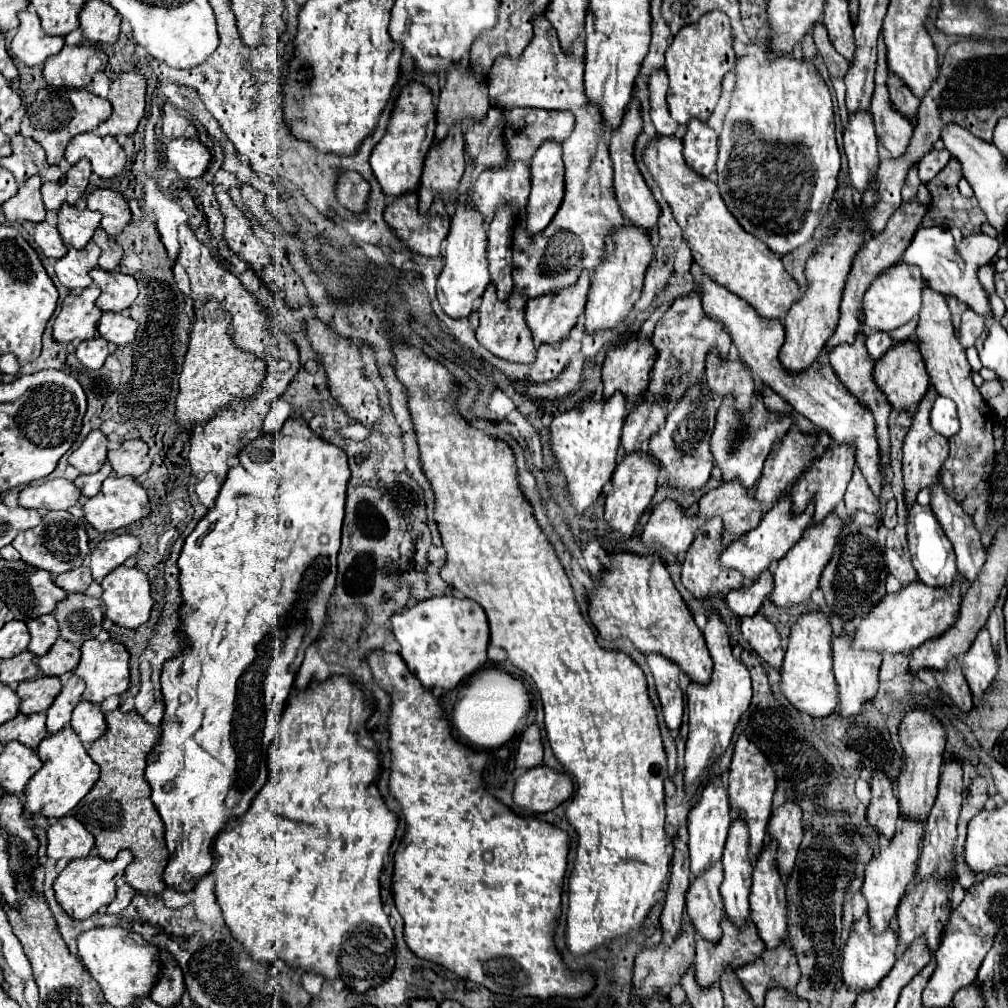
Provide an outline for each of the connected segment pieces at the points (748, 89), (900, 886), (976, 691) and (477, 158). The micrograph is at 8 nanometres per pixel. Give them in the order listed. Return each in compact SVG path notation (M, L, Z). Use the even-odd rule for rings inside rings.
M756 38L746 48L746 56L736 62L738 82L724 118L718 150L718 188L740 226L762 240L774 254L786 256L812 240L814 230L828 214L838 186L840 152L834 138L834 112L828 86L818 70L790 56L772 56L768 42Z
M898 824L898 832L894 836L894 840L880 850L878 858L872 858L872 862L866 866L866 876L864 876L864 886L862 886L862 896L866 900L866 914L870 920L870 930L874 934L882 934L890 928L892 918L896 914L896 908L902 900L902 896L906 894L910 880L914 880L914 872L916 872L916 862L920 856L920 848L918 848L918 836L922 836L922 832L918 832L918 828L914 828L914 824Z
M984 628L974 644L970 646L970 652L966 652L966 656L962 658L962 670L964 676L968 680L968 686L972 690L972 696L978 700L984 696L984 692L988 690L988 686L992 684L994 676L996 676L996 654L992 650L990 644L990 634Z
M490 108L482 124L462 122L462 132L472 164L480 164L484 170L506 166L508 156L502 152L502 110Z

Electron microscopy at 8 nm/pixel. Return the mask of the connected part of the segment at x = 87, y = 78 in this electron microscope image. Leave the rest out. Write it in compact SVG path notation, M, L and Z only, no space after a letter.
M64 46L44 64L44 80L56 88L80 90L92 82L94 72L106 68L108 56L96 46Z

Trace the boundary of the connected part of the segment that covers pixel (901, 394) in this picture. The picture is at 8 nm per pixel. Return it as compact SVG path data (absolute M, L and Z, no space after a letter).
M908 340L904 344L896 344L894 348L890 348L890 352L886 352L882 362L874 364L874 380L876 380L876 386L880 388L880 392L892 404L894 412L900 412L902 408L910 410L912 406L920 404L922 396L926 394L926 390L930 386L930 378L924 368L924 360L918 352L918 342Z

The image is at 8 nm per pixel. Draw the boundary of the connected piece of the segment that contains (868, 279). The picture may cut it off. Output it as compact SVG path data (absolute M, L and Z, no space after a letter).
M902 202L902 206L898 208L898 212L894 212L894 216L888 220L886 228L874 236L874 240L868 240L864 244L864 248L856 254L854 258L854 264L852 264L852 270L848 274L848 280L846 280L846 286L844 286L844 294L842 294L842 306L840 306L840 324L834 332L834 336L826 342L826 348L824 352L828 354L830 350L834 350L838 344L842 342L854 342L858 338L858 334L862 332L860 326L862 326L862 300L864 300L864 294L866 290L872 286L872 282L884 272L888 270L890 266L898 264L902 260L902 254L904 254L904 248L906 244L910 244L910 236L914 236L914 232L918 230L924 214L926 214L926 206L922 206L920 202Z

